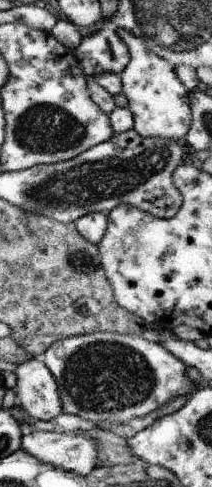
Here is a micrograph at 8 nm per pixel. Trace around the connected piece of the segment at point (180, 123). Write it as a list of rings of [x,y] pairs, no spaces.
[[[121,32],[120,41],[129,51],[129,63],[121,71],[120,79],[122,92],[129,101],[133,130],[143,138],[161,137],[184,144],[192,121],[191,93],[179,81],[175,66],[153,53],[141,37]]]

